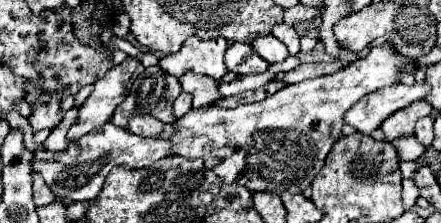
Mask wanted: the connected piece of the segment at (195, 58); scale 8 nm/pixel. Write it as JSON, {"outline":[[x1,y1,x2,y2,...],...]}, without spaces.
{"outline":[[190,36,184,42,180,52,160,58,158,64,164,72,172,76,196,72,196,74,206,74,220,80,228,72,224,64,226,48,228,48,228,42,224,38,200,40,196,36]]}

